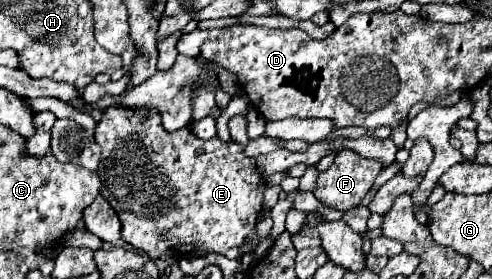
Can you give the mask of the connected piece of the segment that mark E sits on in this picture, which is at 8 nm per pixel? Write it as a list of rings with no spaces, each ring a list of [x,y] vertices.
[[[109,107],[103,111],[103,119],[99,121],[97,125],[97,131],[95,131],[95,139],[97,139],[97,145],[101,147],[101,167],[97,169],[97,175],[101,179],[101,195],[109,201],[109,205],[117,211],[119,219],[121,219],[121,235],[123,239],[133,245],[135,249],[141,249],[145,251],[149,257],[153,259],[159,259],[161,253],[173,249],[173,251],[181,251],[185,255],[191,255],[191,253],[203,253],[203,251],[215,251],[215,253],[221,253],[229,259],[235,259],[239,255],[239,249],[243,253],[249,253],[253,251],[251,243],[247,243],[247,235],[255,229],[255,221],[257,221],[257,215],[261,211],[261,205],[263,205],[263,191],[265,191],[265,181],[261,179],[259,171],[257,171],[257,165],[255,165],[255,159],[253,157],[245,157],[243,155],[243,149],[237,141],[221,141],[219,137],[213,137],[213,139],[199,139],[193,131],[191,131],[191,125],[185,125],[173,133],[165,131],[163,123],[161,123],[161,115],[157,115],[157,111],[153,109],[137,109],[137,111],[131,111],[127,107]]]

